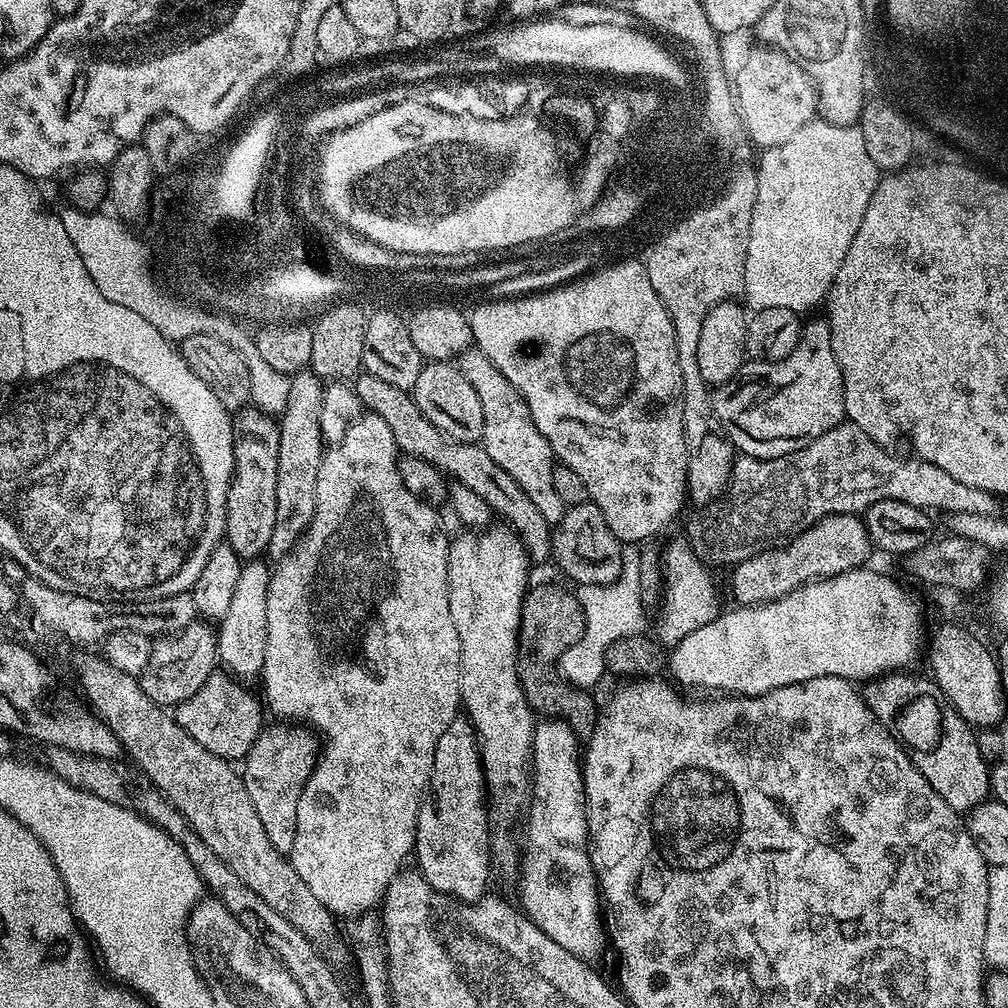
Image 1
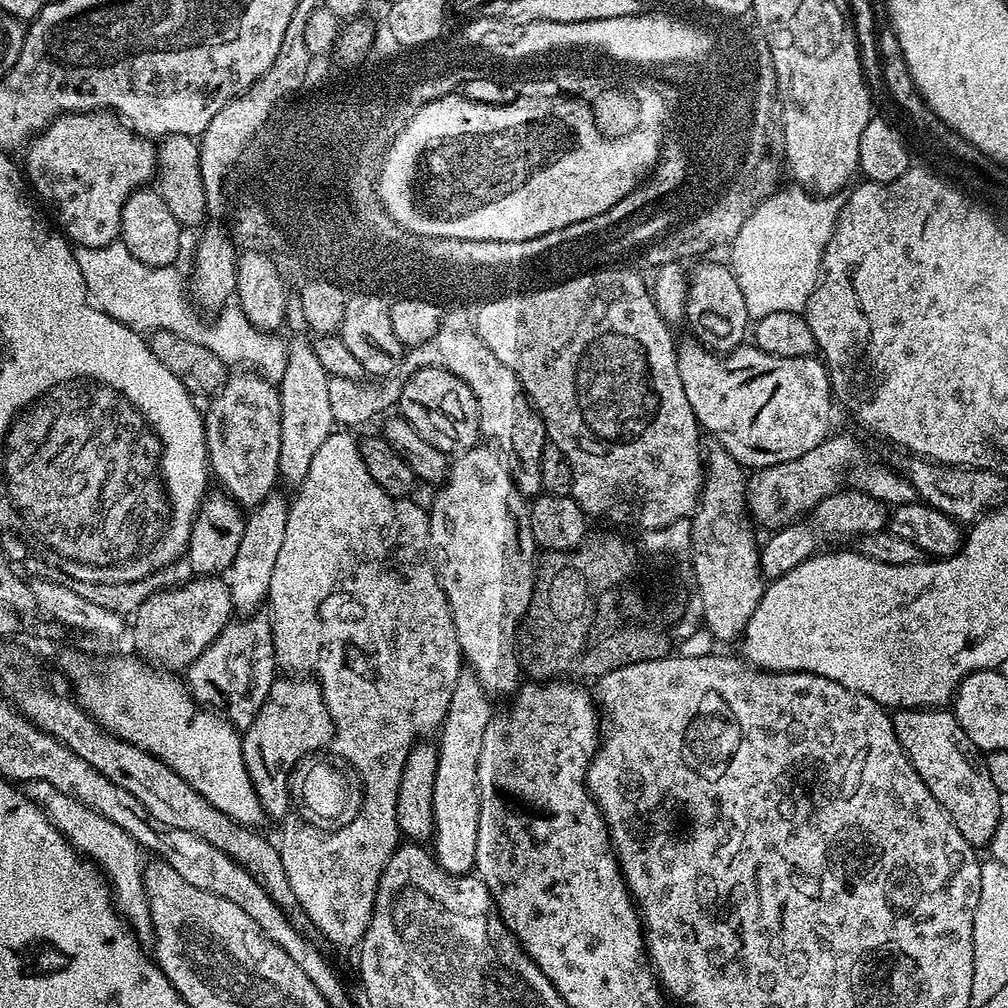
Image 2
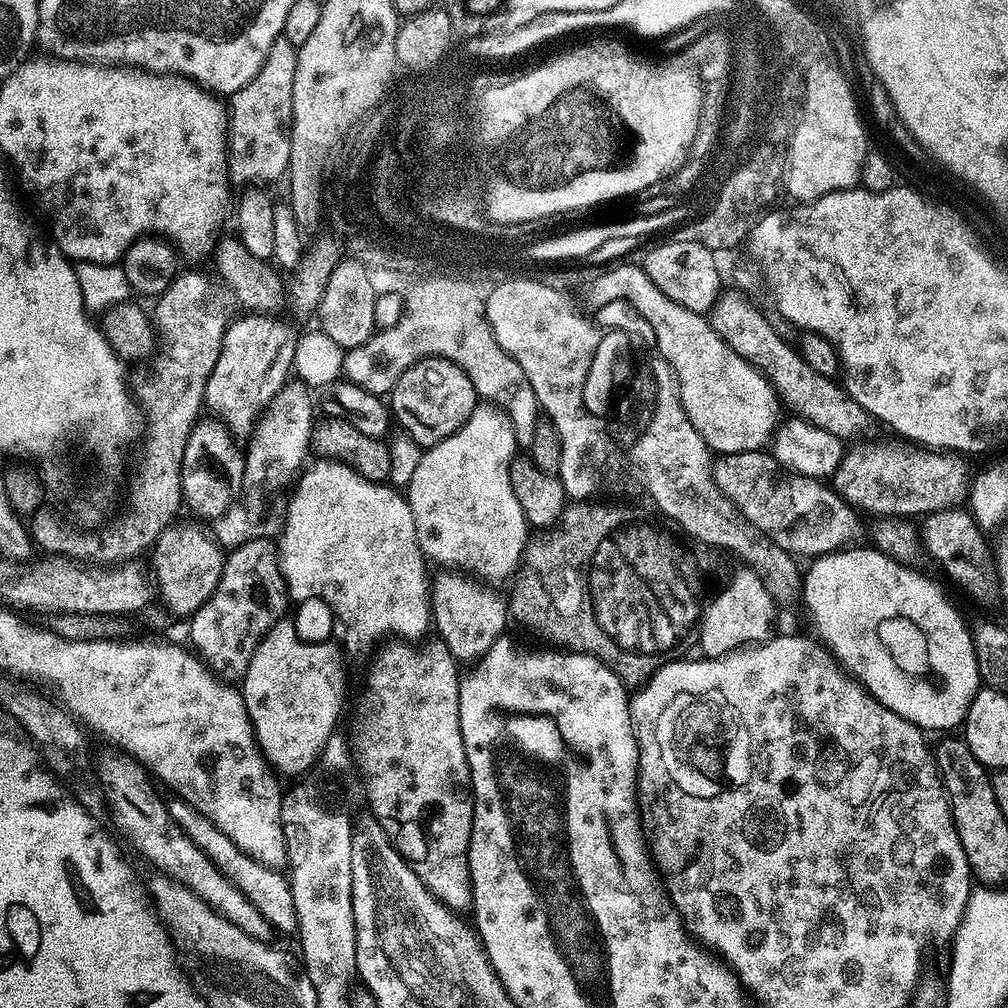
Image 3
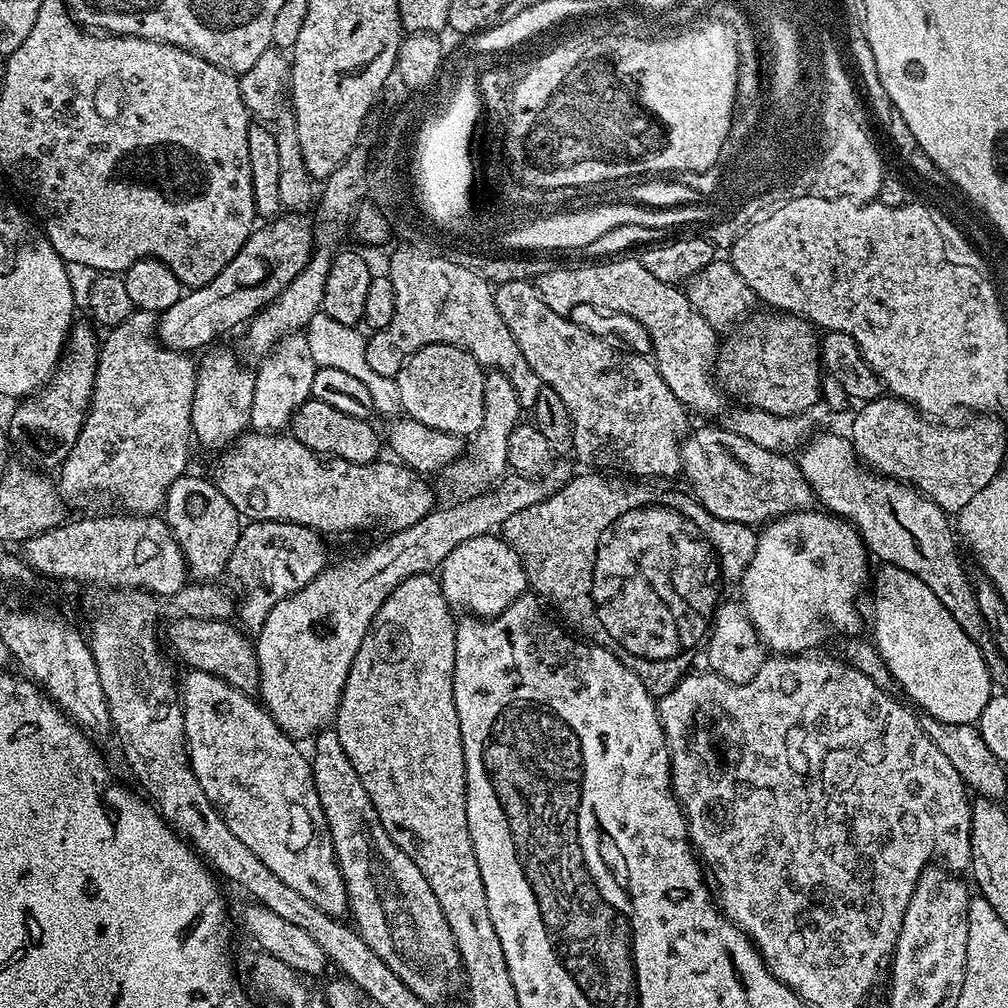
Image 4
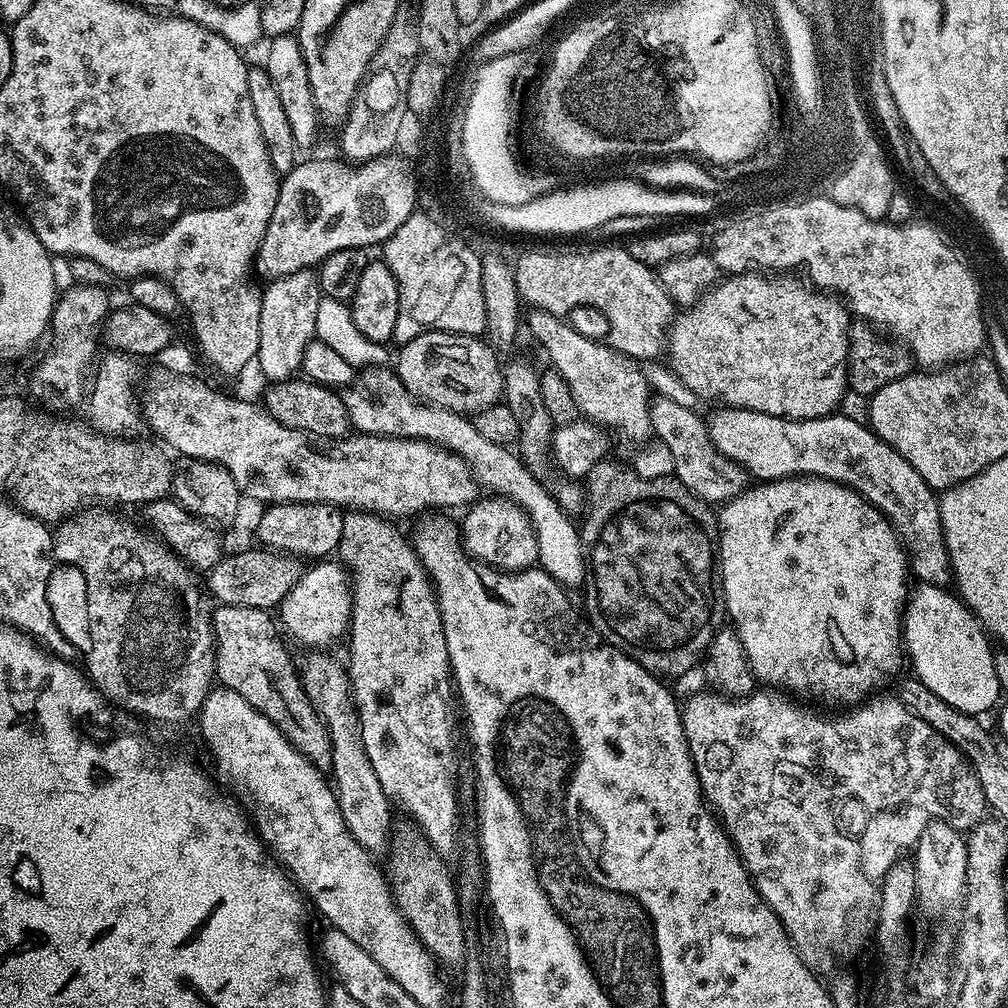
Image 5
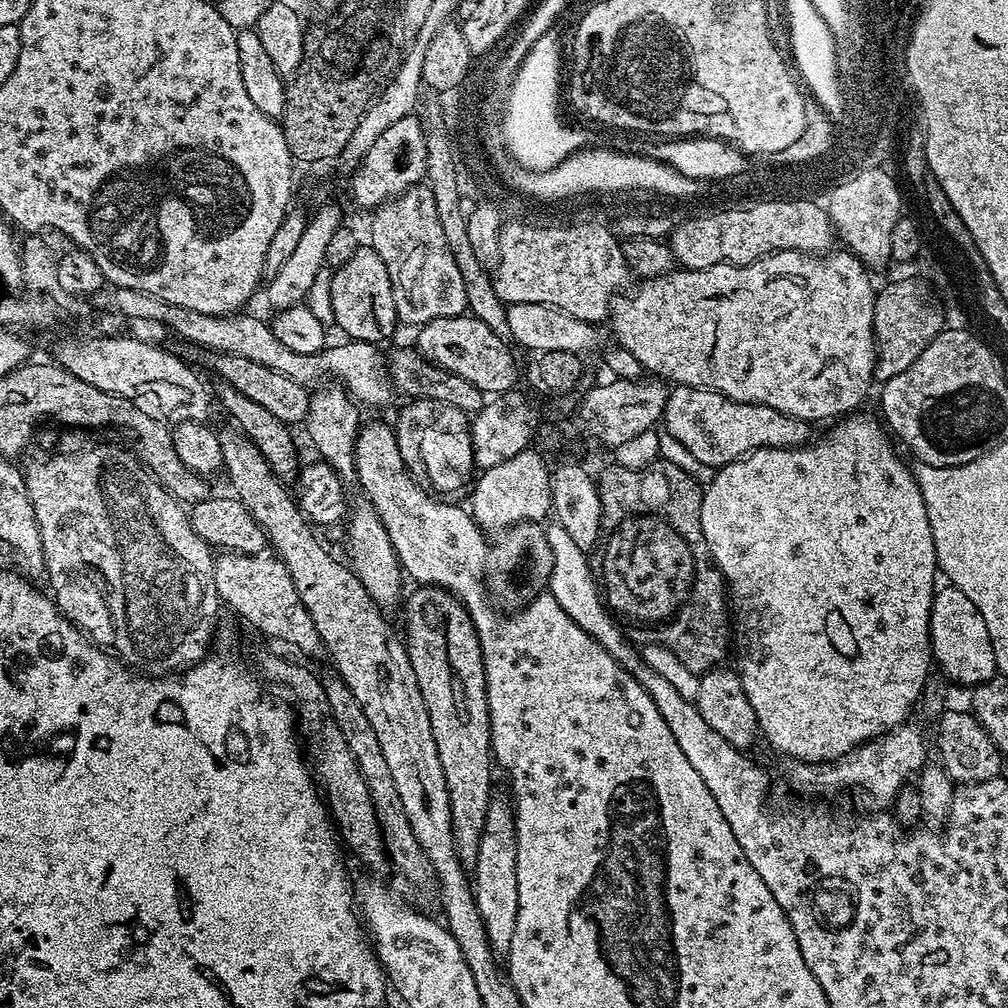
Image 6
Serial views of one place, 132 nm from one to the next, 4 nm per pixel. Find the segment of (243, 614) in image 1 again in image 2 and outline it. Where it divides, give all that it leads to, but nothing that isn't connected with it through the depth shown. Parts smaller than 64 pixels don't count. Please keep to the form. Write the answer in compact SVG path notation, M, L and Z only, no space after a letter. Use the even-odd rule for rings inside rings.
M271 494L255 510L247 513L242 530L242 542L238 545L238 554L234 554L234 562L228 567L226 573L232 606L237 613L251 614L268 599L270 574L274 574L274 562L278 559L286 534L289 507L289 497Z

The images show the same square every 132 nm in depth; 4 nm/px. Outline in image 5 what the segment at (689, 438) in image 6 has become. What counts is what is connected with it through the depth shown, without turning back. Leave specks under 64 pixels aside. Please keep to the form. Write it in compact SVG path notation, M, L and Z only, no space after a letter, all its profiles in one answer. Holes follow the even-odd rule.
M727 406L717 409L706 420L709 438L717 452L743 468L749 477L756 476L752 478L763 482L788 476L821 476L854 489L890 521L907 551L911 575L919 583L944 586L952 580L937 495L922 474L898 450L882 442L867 423L859 424L854 417L841 414L787 420L758 410Z

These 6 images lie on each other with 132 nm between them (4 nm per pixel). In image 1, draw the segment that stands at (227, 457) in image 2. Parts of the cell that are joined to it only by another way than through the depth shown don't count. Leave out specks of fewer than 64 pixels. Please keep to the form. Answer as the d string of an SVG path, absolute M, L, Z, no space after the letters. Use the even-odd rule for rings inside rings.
M254 406L232 416L234 470L226 498L226 542L241 561L259 560L267 553L277 517L279 427L277 421Z

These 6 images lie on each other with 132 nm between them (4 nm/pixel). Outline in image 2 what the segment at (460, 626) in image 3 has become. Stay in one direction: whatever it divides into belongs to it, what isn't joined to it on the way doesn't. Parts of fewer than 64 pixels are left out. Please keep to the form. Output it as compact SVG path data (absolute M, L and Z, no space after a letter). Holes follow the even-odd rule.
M470 670L461 671L448 713L438 729L438 770L434 774L434 826L430 848L436 857L437 869L441 873L449 872L447 875L452 878L467 877L476 866L480 813L478 754L482 754L482 738L494 715L491 703L476 675Z

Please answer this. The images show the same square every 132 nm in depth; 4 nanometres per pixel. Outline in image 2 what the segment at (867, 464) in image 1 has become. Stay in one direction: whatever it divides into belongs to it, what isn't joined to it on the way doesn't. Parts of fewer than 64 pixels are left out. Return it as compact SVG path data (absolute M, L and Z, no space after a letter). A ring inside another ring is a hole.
M829 435L814 450L806 450L802 458L794 458L790 462L775 464L769 468L757 468L748 476L748 510L751 519L757 525L760 524L767 530L775 530L791 524L800 519L801 516L811 512L818 502L822 502L830 494L841 491L844 474L848 468L852 468L860 460L860 444L852 436Z

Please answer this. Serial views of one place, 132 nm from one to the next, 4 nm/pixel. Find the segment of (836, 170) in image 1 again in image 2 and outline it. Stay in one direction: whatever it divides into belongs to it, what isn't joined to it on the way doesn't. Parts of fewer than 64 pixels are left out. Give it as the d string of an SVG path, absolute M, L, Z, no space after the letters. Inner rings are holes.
M784 186L781 194L763 204L762 214L766 214L766 232L760 230L760 254L740 254L738 270L738 290L742 290L742 298L746 301L749 317L759 318L766 314L778 314L778 310L803 313L808 305L810 294L820 283L824 251L836 228L836 217L842 207L835 195L822 196L813 194L807 188Z

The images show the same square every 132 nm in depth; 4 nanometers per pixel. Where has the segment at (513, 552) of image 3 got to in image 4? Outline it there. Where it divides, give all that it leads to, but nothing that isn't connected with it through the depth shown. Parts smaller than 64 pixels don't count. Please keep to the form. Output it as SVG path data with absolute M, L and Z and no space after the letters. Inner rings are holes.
M509 382L508 388L488 388L488 420L482 418L482 426L471 437L466 454L461 455L459 460L453 460L442 472L444 488L453 496L453 501L481 496L505 475L508 468L508 439L514 426L521 423L520 412L522 413L522 405L518 390L514 390L514 382Z

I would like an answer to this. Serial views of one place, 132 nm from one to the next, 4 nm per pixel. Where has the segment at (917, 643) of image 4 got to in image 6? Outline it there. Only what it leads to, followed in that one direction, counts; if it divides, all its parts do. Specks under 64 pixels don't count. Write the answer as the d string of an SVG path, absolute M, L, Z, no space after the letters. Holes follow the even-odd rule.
M944 586L933 596L930 610L930 638L935 667L941 668L954 683L975 686L997 675L994 646L990 646L990 634L986 630L986 621L982 618L982 614L978 614L978 606L974 606L974 602L970 602L970 598L962 594L962 590Z

